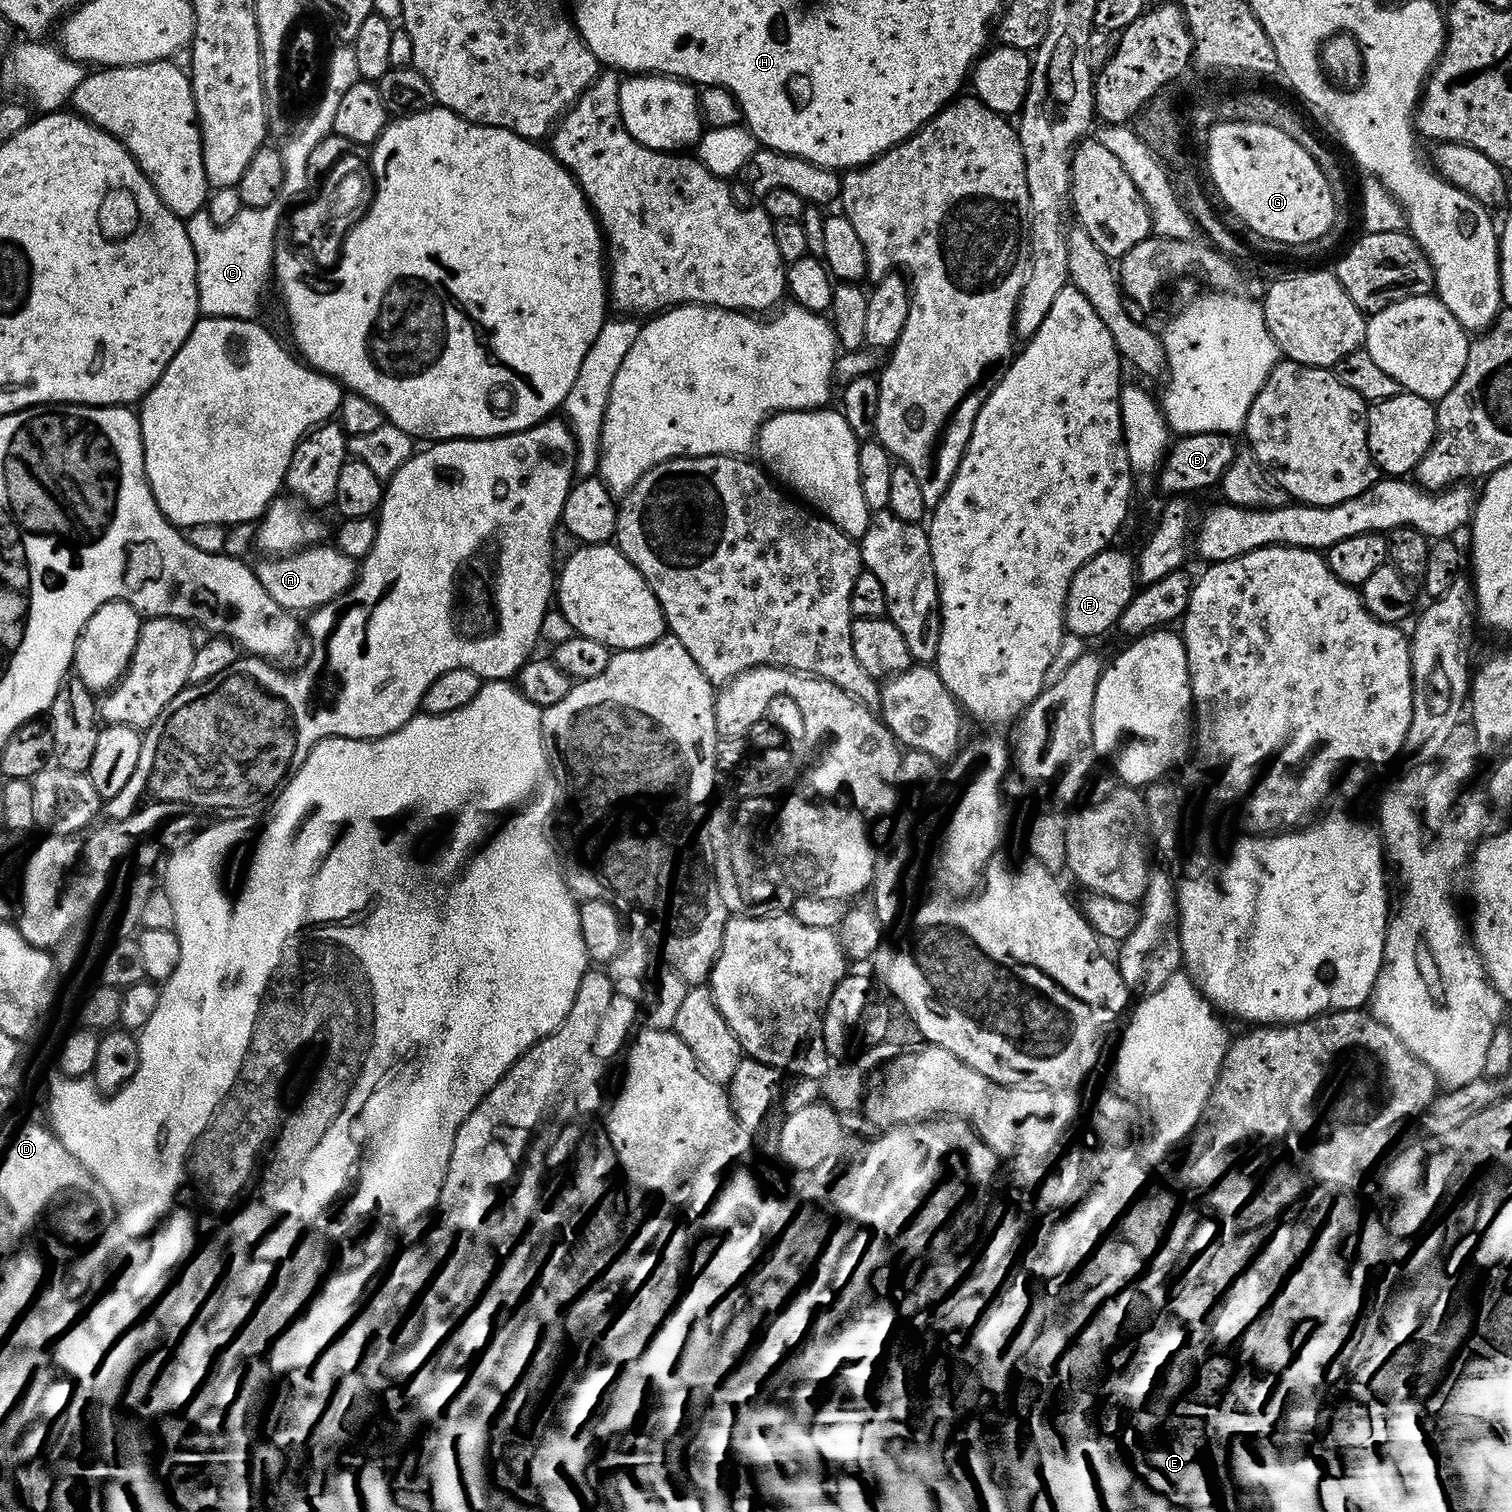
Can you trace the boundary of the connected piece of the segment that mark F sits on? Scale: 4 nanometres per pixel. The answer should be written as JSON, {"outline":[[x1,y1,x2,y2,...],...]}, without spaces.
{"outline":[[1109,546,1103,552,1094,554,1080,569,1070,578,1066,598,1064,599,1064,626,1071,635,1081,638,1088,636,1100,636,1117,627,1122,610,1131,602,1134,593,1137,591,1136,566,1131,555,1127,556,1117,546]]}

